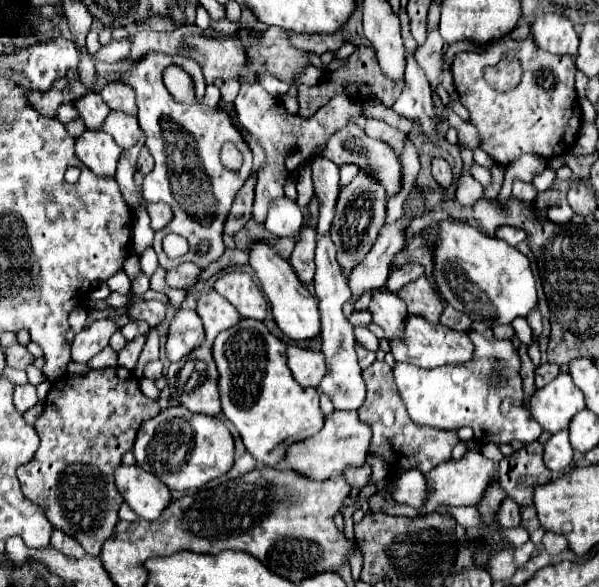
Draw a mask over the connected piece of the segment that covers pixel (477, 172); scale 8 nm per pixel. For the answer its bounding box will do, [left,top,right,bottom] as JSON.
[470,162,490,186]

